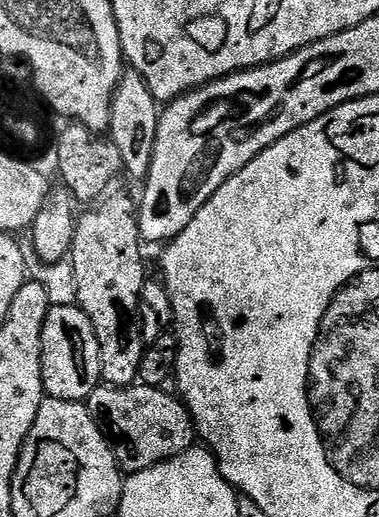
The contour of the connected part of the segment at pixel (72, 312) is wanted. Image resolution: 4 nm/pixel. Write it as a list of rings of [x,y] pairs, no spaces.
[[[55,303],[48,310],[46,322],[43,325],[43,388],[47,397],[84,402],[94,388],[101,385],[101,352],[90,318],[79,305],[70,304]]]

